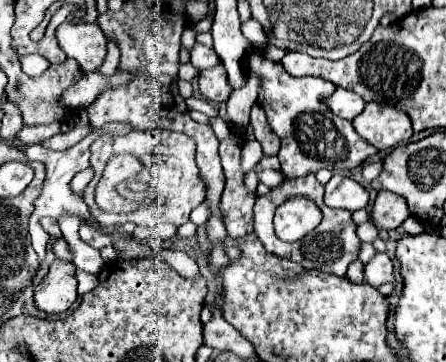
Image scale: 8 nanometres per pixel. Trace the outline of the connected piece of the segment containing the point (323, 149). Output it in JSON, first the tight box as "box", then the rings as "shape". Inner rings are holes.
{"box":[244,49,378,179],"shape":[[[258,49],[250,51],[244,59],[246,69],[254,69],[260,77],[258,105],[266,111],[268,123],[276,135],[282,139],[278,153],[282,173],[288,179],[306,177],[320,169],[354,169],[362,165],[368,157],[376,155],[378,149],[364,141],[352,127],[350,121],[336,117],[328,107],[328,97],[334,93],[334,85],[320,77],[292,77],[282,67],[282,63],[270,61]]]}

